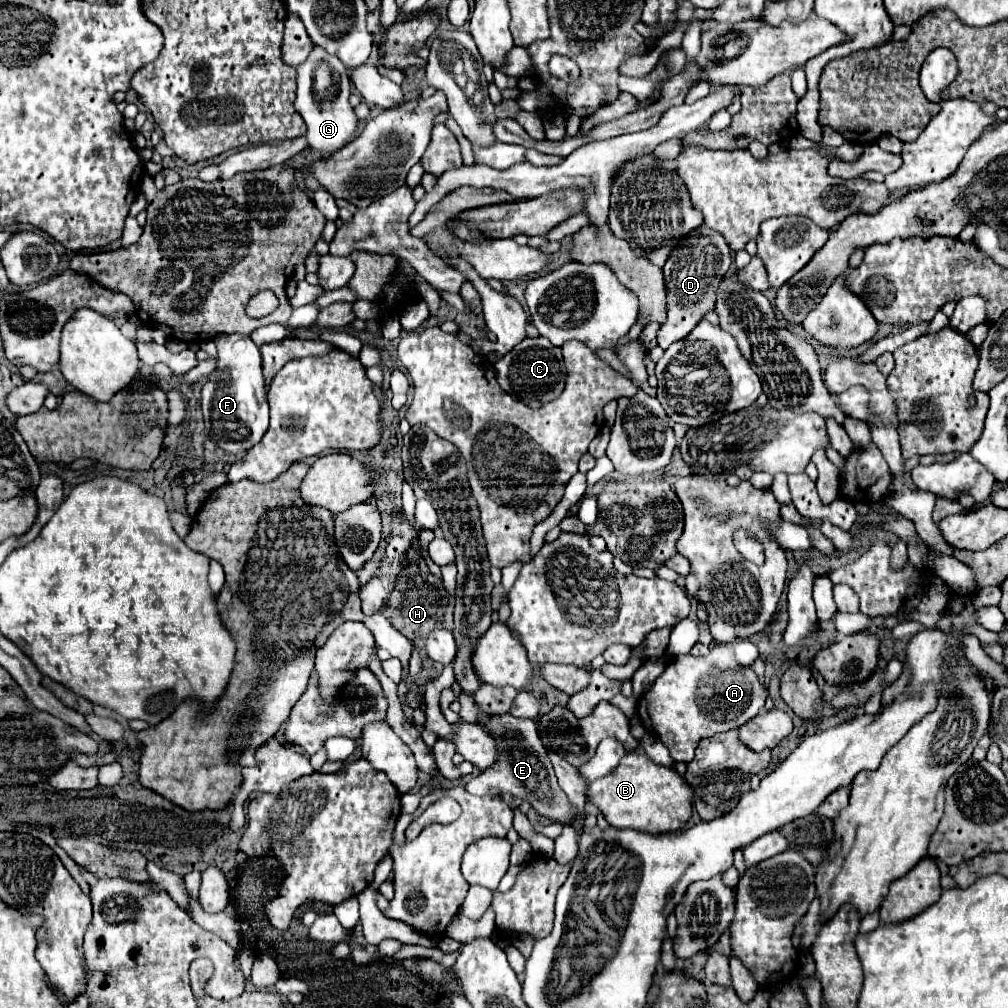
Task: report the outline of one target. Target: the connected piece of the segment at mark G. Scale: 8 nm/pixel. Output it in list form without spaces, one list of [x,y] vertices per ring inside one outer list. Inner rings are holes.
[[[314,46],[308,60],[298,66],[298,94],[296,94],[296,100],[294,100],[294,108],[298,110],[298,114],[306,122],[308,148],[312,152],[320,154],[322,160],[328,160],[334,152],[344,148],[346,142],[354,140],[354,136],[356,136],[358,116],[354,114],[354,108],[348,102],[348,96],[350,96],[350,78],[346,76],[344,64],[336,56],[330,56],[322,48]],[[318,66],[328,66],[328,70],[332,74],[332,88],[328,88],[330,90],[328,96],[320,96],[320,98],[316,96],[316,90],[314,90],[314,78],[316,78]]]

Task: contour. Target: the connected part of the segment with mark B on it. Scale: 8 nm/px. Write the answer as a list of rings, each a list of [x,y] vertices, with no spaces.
[[[628,752],[614,772],[590,782],[586,790],[588,802],[594,804],[614,828],[666,834],[680,830],[692,816],[692,790],[688,784],[682,782],[674,768],[660,766],[646,754]]]

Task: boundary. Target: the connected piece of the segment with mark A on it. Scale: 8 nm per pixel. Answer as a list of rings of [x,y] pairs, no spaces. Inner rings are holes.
[[[714,648],[708,656],[700,658],[690,654],[676,656],[638,700],[636,716],[648,732],[662,740],[674,762],[690,762],[704,736],[726,732],[730,724],[734,728],[742,726],[760,712],[766,696],[768,692],[752,668],[740,666],[730,648]]]

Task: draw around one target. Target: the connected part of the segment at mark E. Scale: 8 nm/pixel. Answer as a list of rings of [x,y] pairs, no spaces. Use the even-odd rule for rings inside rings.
[[[478,712],[478,722],[482,728],[488,728],[486,732],[494,738],[498,758],[476,780],[470,780],[466,784],[466,790],[470,794],[478,794],[478,796],[482,796],[486,792],[486,788],[496,790],[498,794],[512,792],[516,798],[532,802],[532,808],[536,808],[536,812],[542,818],[554,820],[560,824],[570,824],[570,820],[574,816],[574,808],[568,804],[566,794],[562,792],[562,788],[556,782],[556,774],[554,774],[552,762],[548,758],[548,752],[538,738],[536,722],[514,718],[512,714],[486,718],[484,712]]]

